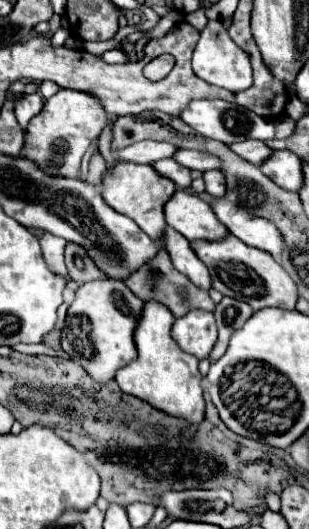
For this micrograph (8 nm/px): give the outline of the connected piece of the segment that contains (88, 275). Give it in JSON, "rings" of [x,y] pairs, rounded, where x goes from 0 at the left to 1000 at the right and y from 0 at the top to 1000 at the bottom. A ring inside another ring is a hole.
{"rings":[[[217,459],[210,467],[210,501],[223,509],[223,524],[256,539],[340,524],[314,512],[314,505],[301,505],[301,493],[275,482],[269,467],[249,467],[243,459]]]}

